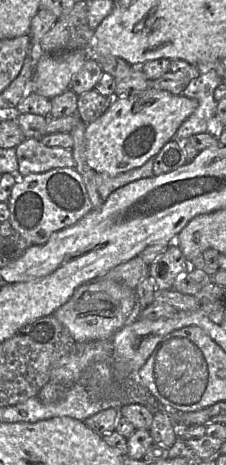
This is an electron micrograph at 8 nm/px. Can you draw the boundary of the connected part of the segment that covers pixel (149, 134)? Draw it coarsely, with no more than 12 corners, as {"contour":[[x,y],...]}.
{"contour":[[151,87],[85,126],[88,165],[112,177],[174,138],[196,99]]}

